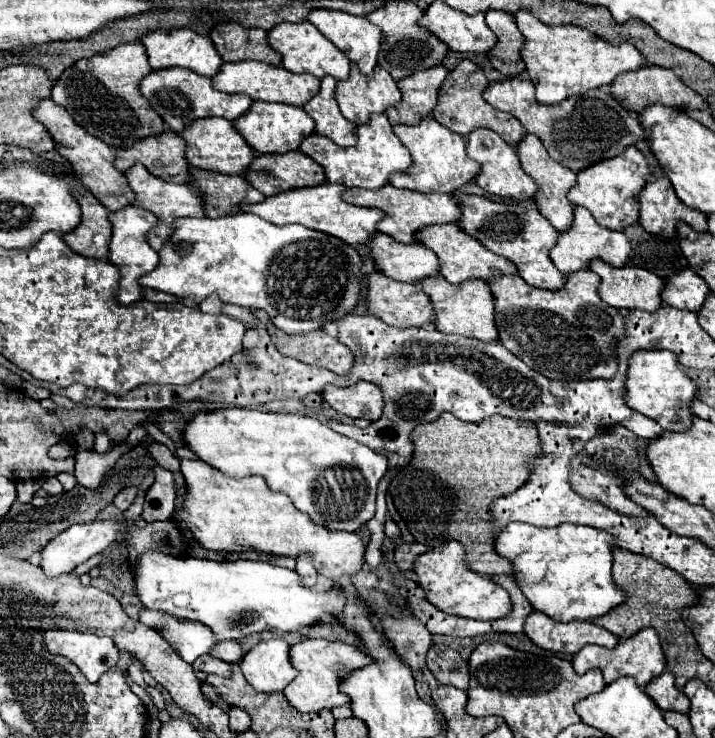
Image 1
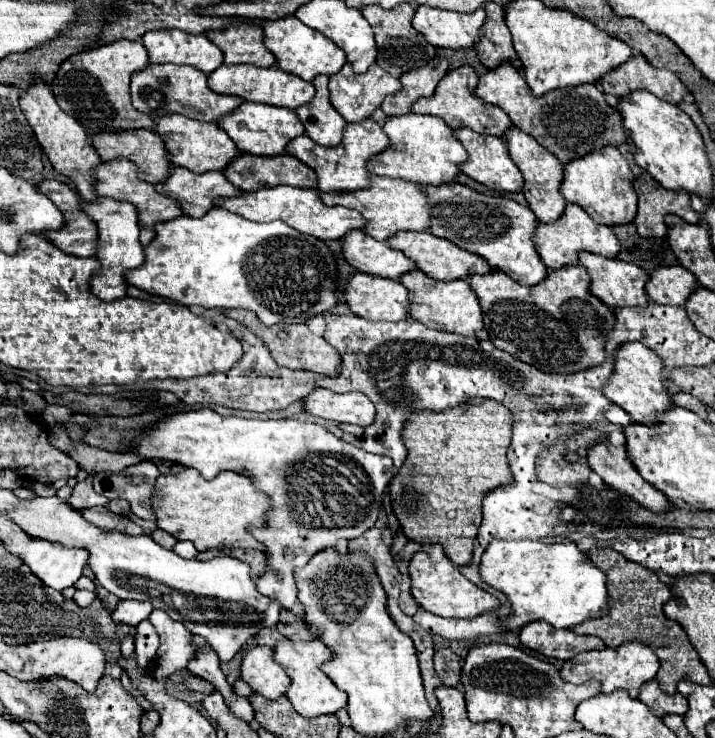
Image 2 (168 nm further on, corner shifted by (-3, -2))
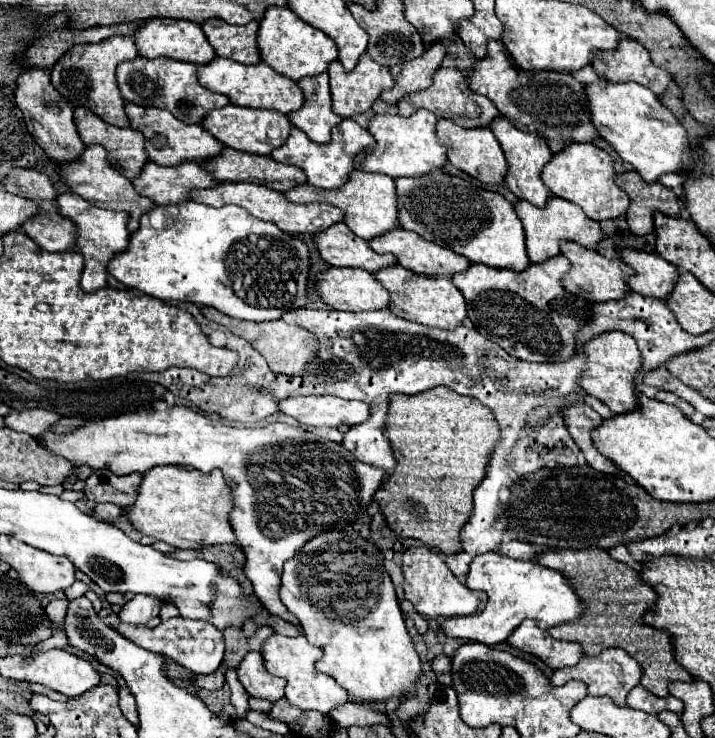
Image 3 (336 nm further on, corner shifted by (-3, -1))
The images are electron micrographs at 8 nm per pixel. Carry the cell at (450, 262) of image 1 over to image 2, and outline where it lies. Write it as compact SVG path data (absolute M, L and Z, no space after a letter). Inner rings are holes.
M422 231L422 233L398 233L394 237L388 239L390 247L394 249L400 249L402 253L406 253L410 259L416 261L416 267L420 271L424 271L428 277L432 279L438 279L438 281L456 281L456 279L468 279L472 275L486 275L492 269L492 265L484 259L484 257L478 257L476 253L470 253L466 249L460 249L458 245L454 245L452 241L446 241L446 239L440 239L440 237L434 237L432 233L428 231Z

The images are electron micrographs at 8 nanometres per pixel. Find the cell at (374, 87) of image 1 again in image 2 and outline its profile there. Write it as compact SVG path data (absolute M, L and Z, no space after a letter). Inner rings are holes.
M346 63L340 73L330 77L330 101L332 101L334 109L348 123L362 123L364 119L368 119L382 105L386 95L394 95L398 91L400 91L400 81L396 77L392 77L390 73L386 73L384 69L380 69L376 63L362 75L352 73L350 63Z

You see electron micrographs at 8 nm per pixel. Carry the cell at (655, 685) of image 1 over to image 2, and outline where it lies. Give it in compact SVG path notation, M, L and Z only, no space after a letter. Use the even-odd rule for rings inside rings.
M648 681L642 685L640 689L640 701L644 701L648 705L648 709L656 715L656 717L664 717L664 715L670 715L670 713L676 713L676 715L684 715L686 709L688 709L688 701L676 693L676 695L666 695L658 681Z

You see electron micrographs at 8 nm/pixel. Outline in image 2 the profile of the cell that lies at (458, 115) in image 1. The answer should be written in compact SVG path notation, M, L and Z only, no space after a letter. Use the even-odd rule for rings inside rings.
M462 65L454 71L448 71L446 77L438 83L436 93L428 99L420 99L418 103L414 103L412 111L440 117L454 131L462 129L462 127L470 127L470 129L474 129L478 133L484 133L484 135L504 137L506 131L512 129L512 121L510 121L508 113L504 113L502 109L496 109L494 105L490 105L490 103L482 101L480 97L476 97L476 93L474 93L476 85L478 85L478 75L474 73L474 69L470 65Z

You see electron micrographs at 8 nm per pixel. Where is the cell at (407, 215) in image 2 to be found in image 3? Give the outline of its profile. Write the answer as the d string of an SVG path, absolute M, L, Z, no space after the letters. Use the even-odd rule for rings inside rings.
M352 170L348 176L346 186L340 186L336 190L322 190L312 184L302 184L298 188L292 188L284 192L286 200L306 204L306 202L328 202L344 212L344 224L360 238L372 240L376 236L382 236L390 228L400 228L398 224L398 206L396 206L396 190L394 180L386 174L370 174L364 170Z

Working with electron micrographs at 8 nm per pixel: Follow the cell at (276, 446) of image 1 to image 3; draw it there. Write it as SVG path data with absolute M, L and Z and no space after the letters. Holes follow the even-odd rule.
M156 400L152 408L126 412L122 416L110 416L98 422L90 420L66 434L46 432L38 438L38 442L50 454L62 456L72 462L72 472L68 476L72 484L78 482L80 466L88 466L92 472L108 468L116 476L126 476L130 472L142 474L158 464L178 464L178 466L184 464L202 473L203 470L206 472L206 470L220 468L234 496L234 508L228 520L230 520L230 526L234 528L238 548L246 552L246 578L252 582L254 594L260 598L264 608L270 614L276 614L294 626L300 626L300 622L296 620L292 612L288 612L288 608L282 604L278 596L282 564L290 560L290 556L294 556L298 548L302 548L318 532L328 532L330 528L334 528L334 524L336 524L336 530L346 530L362 514L366 514L366 508L370 506L372 496L384 478L384 470L356 460L350 452L346 452L344 446L326 442L300 426L280 424L280 422L268 424L264 428L226 426L224 422L206 418L192 408L166 406L164 400Z

